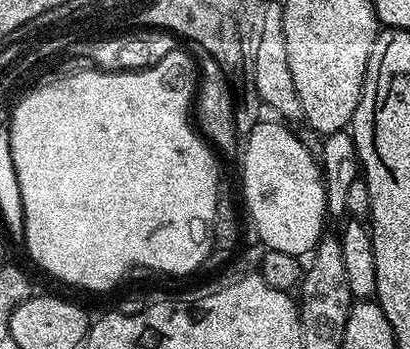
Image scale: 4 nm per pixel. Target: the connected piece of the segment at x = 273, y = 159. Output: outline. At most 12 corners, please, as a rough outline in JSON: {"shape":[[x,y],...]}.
{"shape":[[286,123],[241,148],[264,247],[303,258],[325,235],[323,170]]}

